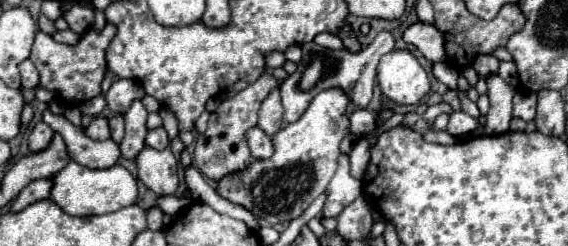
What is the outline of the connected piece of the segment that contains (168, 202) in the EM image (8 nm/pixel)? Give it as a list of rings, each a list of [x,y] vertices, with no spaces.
[[[165,196],[158,199],[155,204],[164,214],[178,216],[178,214],[182,214],[182,210],[186,210],[190,206],[190,200],[184,196]]]

